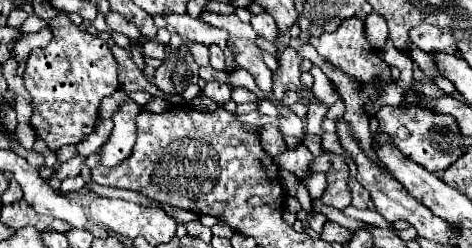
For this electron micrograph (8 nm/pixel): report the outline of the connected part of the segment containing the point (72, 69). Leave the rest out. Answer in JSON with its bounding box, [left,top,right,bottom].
[23,17,119,149]

